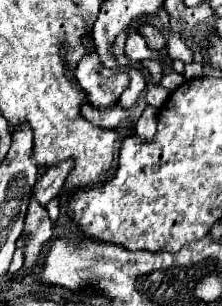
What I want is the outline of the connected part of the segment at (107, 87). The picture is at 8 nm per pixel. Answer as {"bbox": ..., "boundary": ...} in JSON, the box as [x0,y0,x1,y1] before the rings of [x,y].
{"bbox":[75,35,129,109],"boundary":[[[85,35],[83,45],[89,49],[89,53],[83,55],[83,59],[77,65],[75,77],[79,87],[87,93],[87,99],[97,109],[109,109],[119,103],[121,93],[129,85],[129,75],[115,73],[111,69],[105,69],[103,63],[97,57],[93,37]]]}

